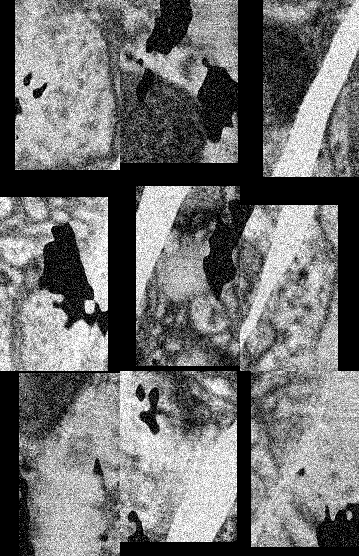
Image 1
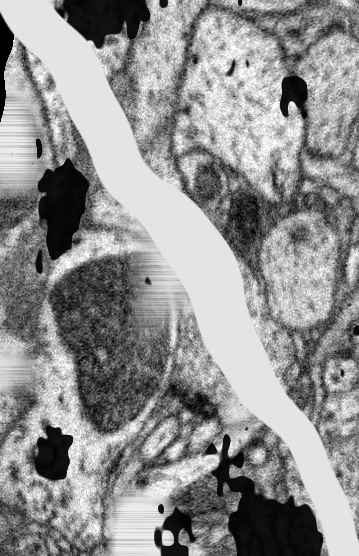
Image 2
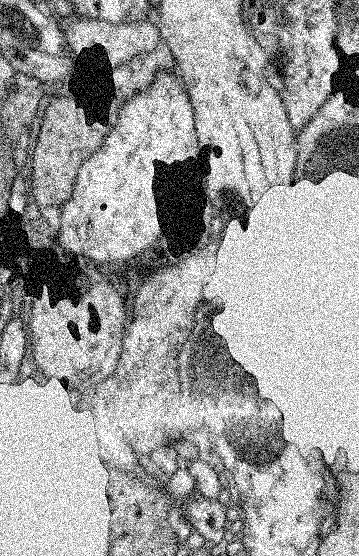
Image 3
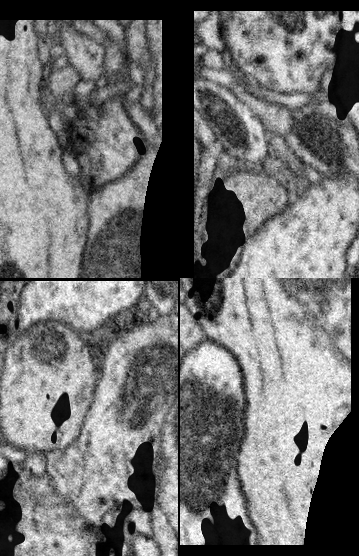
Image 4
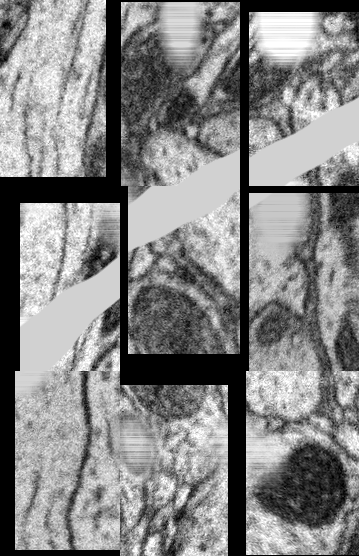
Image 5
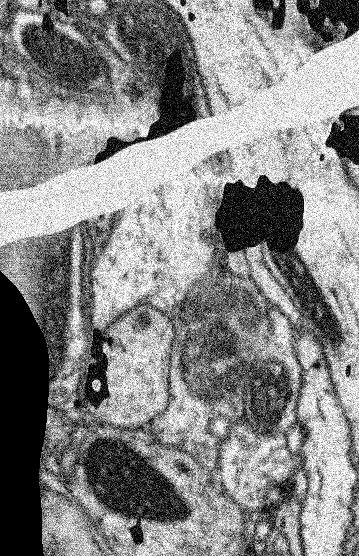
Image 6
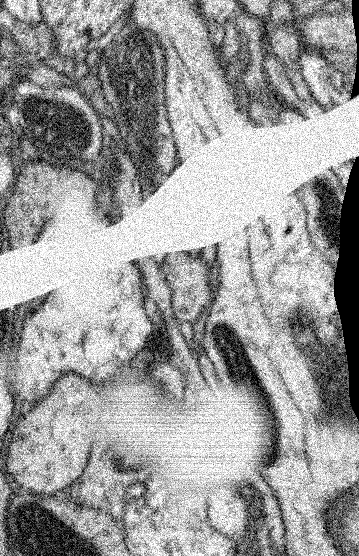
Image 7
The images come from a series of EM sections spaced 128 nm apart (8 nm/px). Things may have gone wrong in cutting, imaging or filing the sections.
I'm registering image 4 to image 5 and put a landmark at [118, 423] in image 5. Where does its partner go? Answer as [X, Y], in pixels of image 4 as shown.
[202, 453]

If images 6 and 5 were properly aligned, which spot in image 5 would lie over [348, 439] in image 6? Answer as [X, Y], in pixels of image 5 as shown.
[78, 474]

